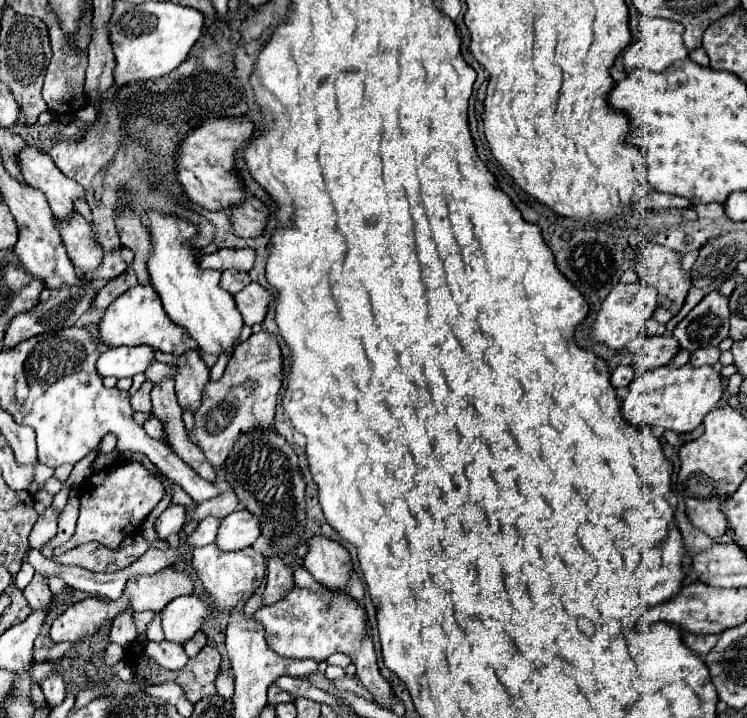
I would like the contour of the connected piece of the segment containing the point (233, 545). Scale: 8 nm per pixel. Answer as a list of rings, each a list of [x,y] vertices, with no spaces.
[[[241,508],[221,520],[215,544],[225,552],[241,550],[251,546],[259,536],[261,536],[259,516],[251,514],[247,508]]]

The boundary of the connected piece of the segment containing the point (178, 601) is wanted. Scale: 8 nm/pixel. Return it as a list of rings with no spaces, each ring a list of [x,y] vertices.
[[[189,594],[171,600],[171,604],[167,604],[167,608],[163,608],[161,612],[165,640],[183,644],[197,630],[201,630],[201,626],[211,620],[213,614],[213,608],[203,596]]]

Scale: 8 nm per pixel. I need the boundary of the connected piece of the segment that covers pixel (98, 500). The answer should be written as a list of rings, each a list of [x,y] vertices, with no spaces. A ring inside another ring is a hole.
[[[137,462],[117,464],[117,466],[109,468],[107,472],[105,470],[95,472],[85,482],[85,486],[89,490],[87,490],[87,496],[83,494],[85,500],[81,500],[77,530],[69,542],[65,542],[53,550],[55,556],[61,556],[61,554],[69,552],[71,548],[87,544],[91,540],[101,540],[103,546],[117,548],[125,536],[139,532],[141,522],[151,514],[151,510],[165,496],[165,488],[161,484],[157,484],[157,480]]]

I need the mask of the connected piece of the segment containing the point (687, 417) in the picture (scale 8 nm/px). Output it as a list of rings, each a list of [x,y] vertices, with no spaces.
[[[689,364],[675,368],[675,366],[661,366],[657,370],[649,370],[635,378],[629,384],[629,394],[621,402],[621,414],[623,420],[633,424],[633,426],[661,426],[665,430],[673,432],[693,432],[697,426],[701,426],[703,418],[707,412],[715,410],[719,400],[723,396],[723,378],[713,366],[701,366],[701,368],[691,368]]]

